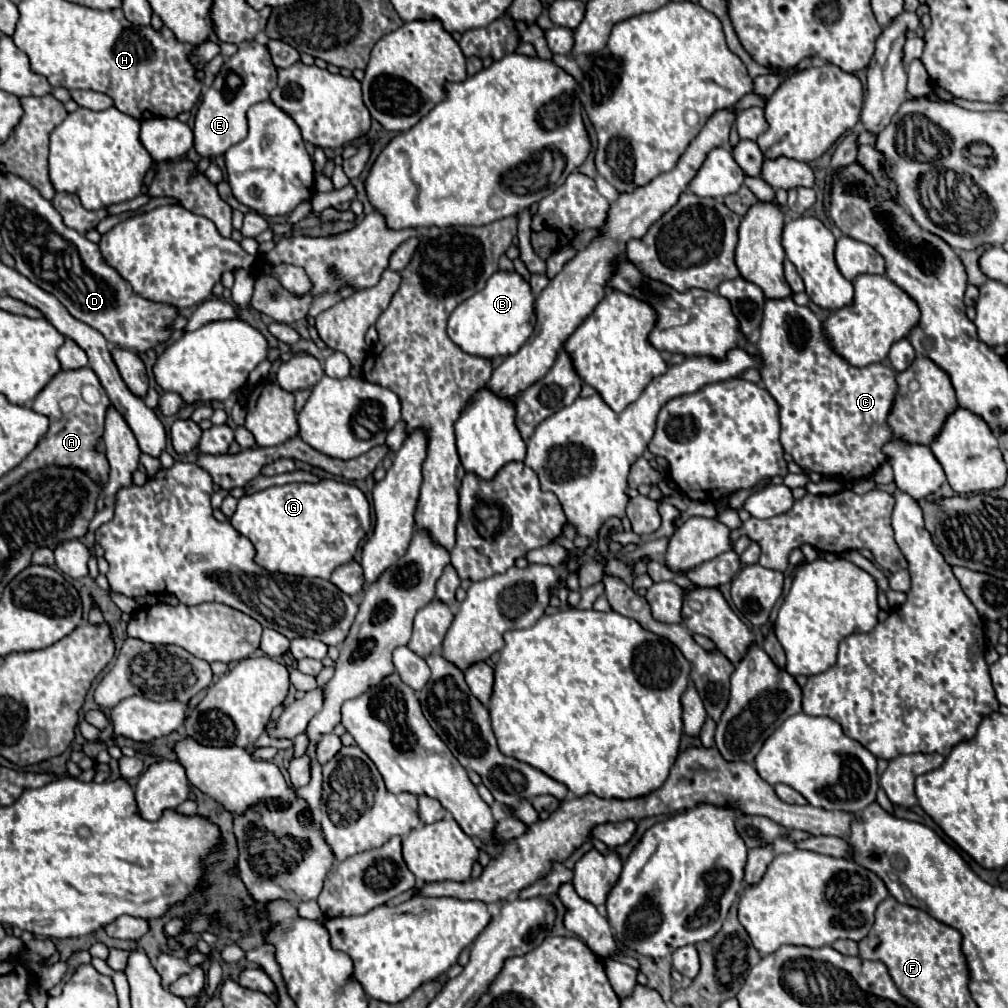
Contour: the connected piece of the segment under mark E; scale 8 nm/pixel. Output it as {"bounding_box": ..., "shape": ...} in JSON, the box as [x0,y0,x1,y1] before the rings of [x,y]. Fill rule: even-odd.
{"bounding_box":[194,40,278,158],"shape":[[[248,40],[238,48],[234,56],[230,56],[214,84],[204,92],[202,102],[198,106],[198,114],[194,118],[194,148],[200,156],[212,158],[224,154],[230,146],[240,142],[246,136],[246,112],[250,106],[264,102],[270,98],[270,92],[276,88],[278,72],[270,60],[270,52],[266,44],[258,40]],[[234,82],[238,86],[234,86]]]}

